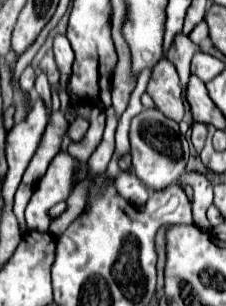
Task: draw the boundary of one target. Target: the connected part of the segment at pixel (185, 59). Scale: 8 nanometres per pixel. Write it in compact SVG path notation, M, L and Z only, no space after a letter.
M179 32L179 34L175 36L175 40L173 40L171 48L169 48L169 50L167 50L167 54L165 54L165 58L167 58L167 60L171 60L171 62L173 62L173 66L177 66L177 74L179 74L179 78L181 78L181 96L185 106L186 117L188 118L187 122L191 127L193 126L194 121L190 113L190 106L187 102L186 90L187 80L189 80L189 64L191 64L193 54L195 54L195 44L193 44L193 42L183 34L183 32Z

